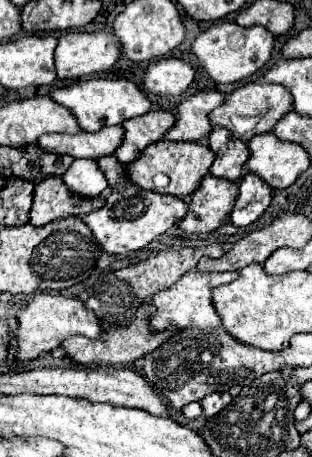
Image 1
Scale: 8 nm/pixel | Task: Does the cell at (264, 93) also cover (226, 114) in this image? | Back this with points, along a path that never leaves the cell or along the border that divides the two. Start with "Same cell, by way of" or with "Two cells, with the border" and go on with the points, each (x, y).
Same cell, by way of (245, 106)

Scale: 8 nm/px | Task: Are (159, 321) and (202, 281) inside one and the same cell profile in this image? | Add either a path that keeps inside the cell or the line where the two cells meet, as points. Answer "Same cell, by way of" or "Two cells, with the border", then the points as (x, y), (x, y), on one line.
Same cell, by way of (185, 304)

